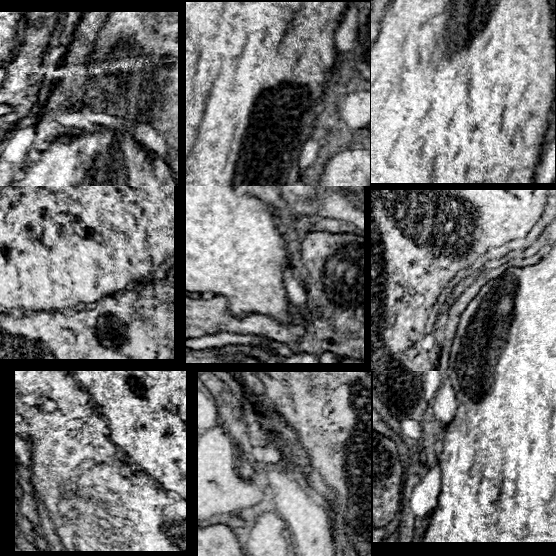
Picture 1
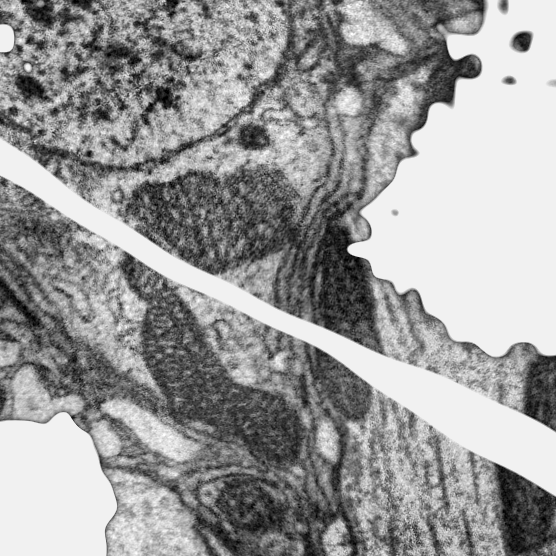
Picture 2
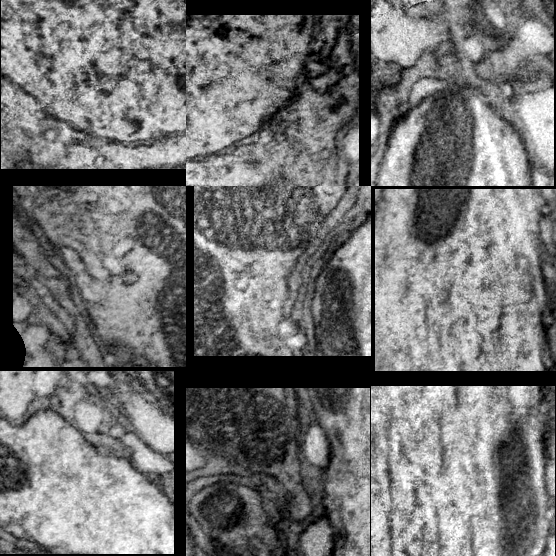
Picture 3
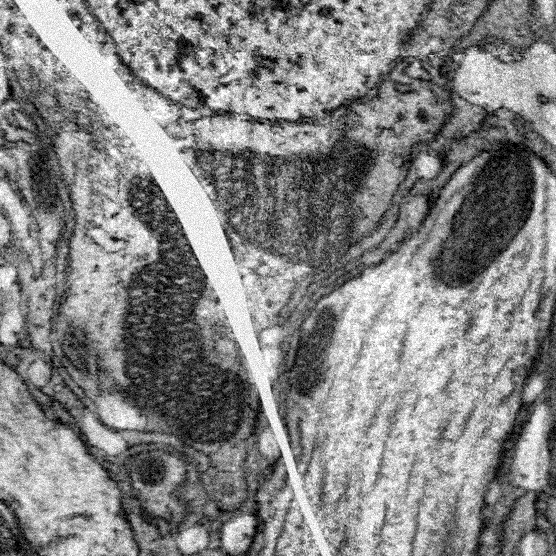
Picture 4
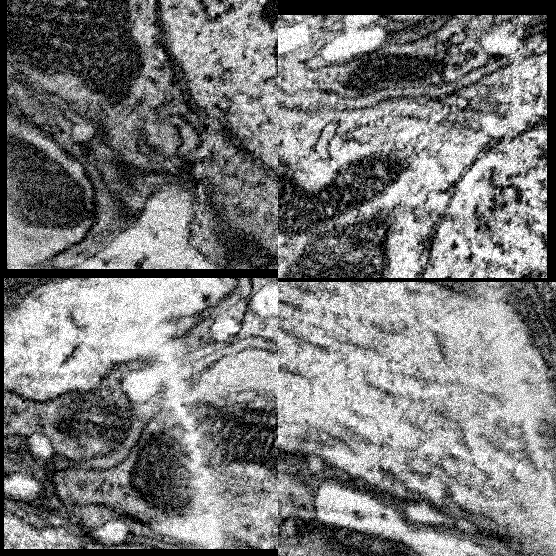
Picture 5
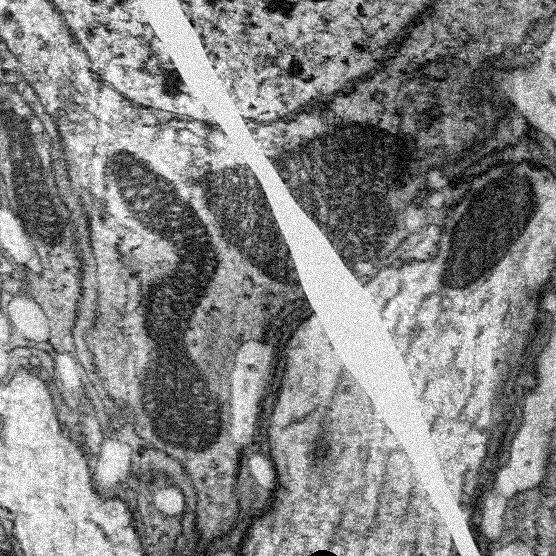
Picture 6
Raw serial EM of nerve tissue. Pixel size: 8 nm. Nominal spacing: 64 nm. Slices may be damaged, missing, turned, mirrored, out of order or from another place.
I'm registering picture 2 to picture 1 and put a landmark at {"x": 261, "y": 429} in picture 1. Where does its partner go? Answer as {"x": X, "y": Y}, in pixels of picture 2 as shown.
{"x": 62, "y": 345}

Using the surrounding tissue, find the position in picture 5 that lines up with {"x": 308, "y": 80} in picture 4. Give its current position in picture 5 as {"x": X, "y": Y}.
{"x": 194, "y": 28}

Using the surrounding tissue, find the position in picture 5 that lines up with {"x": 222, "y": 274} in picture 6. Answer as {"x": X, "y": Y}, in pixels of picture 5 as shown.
{"x": 281, "y": 243}

